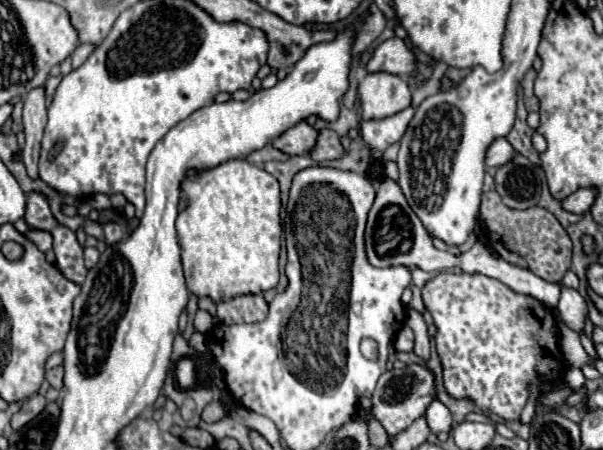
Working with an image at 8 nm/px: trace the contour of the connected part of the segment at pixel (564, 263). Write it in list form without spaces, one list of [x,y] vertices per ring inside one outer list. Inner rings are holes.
[[[488,191],[482,195],[480,221],[484,223],[490,239],[490,247],[504,257],[506,261],[530,269],[538,277],[550,283],[560,283],[564,273],[570,267],[572,257],[572,241],[558,219],[542,207],[530,207],[524,211],[514,211],[506,207],[496,191]]]

